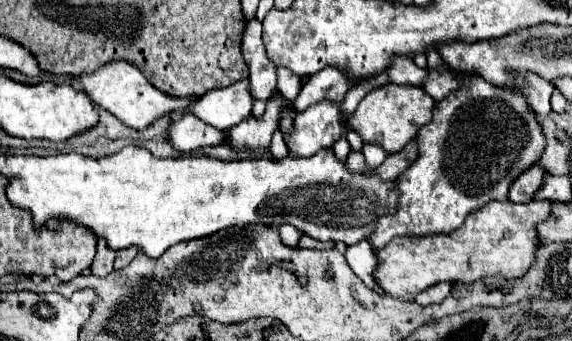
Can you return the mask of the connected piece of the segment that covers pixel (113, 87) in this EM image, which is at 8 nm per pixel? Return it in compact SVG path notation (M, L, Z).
M112 61L106 63L106 67L100 67L96 73L90 73L86 77L78 77L78 81L82 83L84 91L88 93L88 97L104 107L106 111L110 111L112 115L116 115L124 125L132 127L132 129L146 129L148 125L152 125L156 119L170 115L174 111L182 113L184 109L188 109L196 97L170 97L162 91L158 91L152 83L148 83L148 79L130 63L126 61Z

